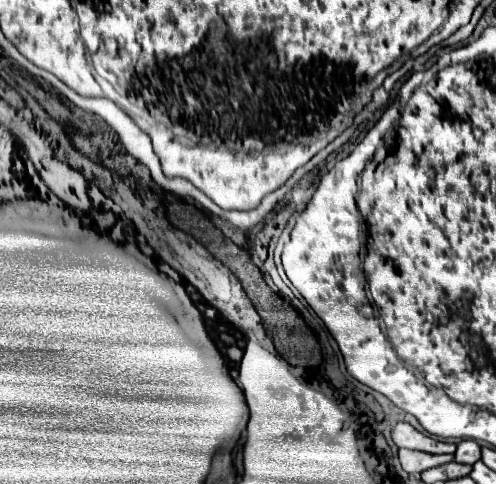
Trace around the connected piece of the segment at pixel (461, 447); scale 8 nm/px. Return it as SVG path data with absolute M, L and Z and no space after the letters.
M474 440L458 442L456 452L454 452L454 460L462 462L462 464L474 464L476 460L480 460L480 446Z

